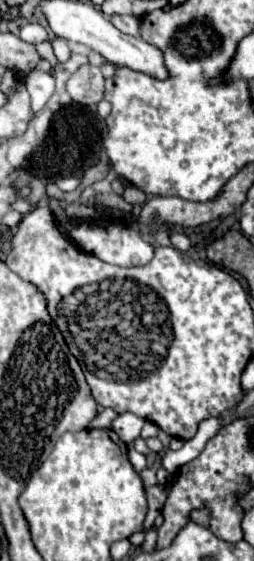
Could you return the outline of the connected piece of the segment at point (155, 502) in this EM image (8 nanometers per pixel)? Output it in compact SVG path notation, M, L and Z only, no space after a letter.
M164 486L146 488L146 496L148 496L148 516L146 516L144 526L152 526L154 518L160 514L160 508L162 508L162 504L166 500L166 488Z

